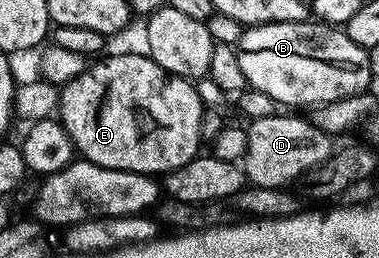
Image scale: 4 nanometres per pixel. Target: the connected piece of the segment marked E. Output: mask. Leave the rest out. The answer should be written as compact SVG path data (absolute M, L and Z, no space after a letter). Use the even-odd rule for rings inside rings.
M120 54L95 59L82 74L61 85L56 116L72 138L81 159L112 170L142 172L145 176L157 177L184 166L192 157L199 155L198 146L203 143L203 111L204 105L191 81L165 72L149 56Z

